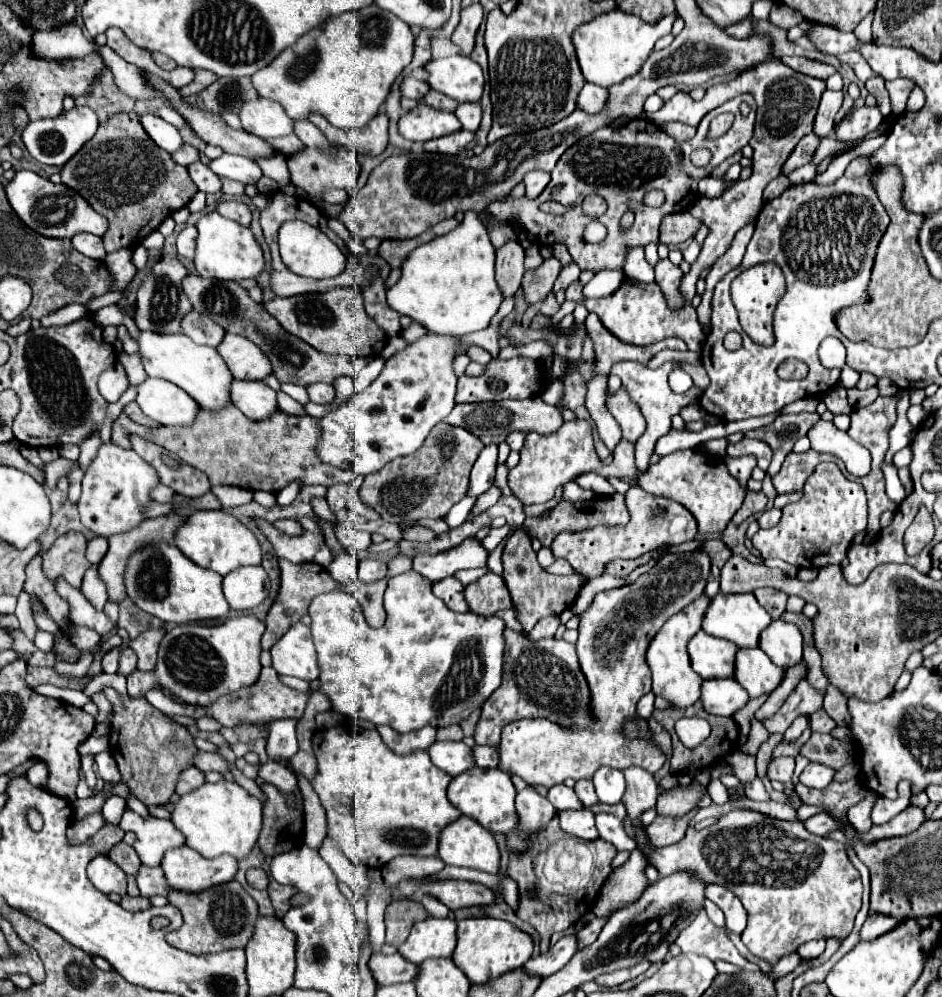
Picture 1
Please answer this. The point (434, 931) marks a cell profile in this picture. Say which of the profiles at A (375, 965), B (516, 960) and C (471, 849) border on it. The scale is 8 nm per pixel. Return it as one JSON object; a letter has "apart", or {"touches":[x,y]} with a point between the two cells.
{"A":{"touches":[406,959]},"B":{"touches":[455,939]},"C":"apart"}

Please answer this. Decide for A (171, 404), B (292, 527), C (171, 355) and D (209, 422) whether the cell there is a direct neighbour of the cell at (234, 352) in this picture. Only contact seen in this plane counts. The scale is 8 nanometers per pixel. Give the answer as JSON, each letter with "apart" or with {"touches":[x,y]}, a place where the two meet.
{"A":"apart","B":"apart","C":{"touches":[225,363]},"D":"apart"}

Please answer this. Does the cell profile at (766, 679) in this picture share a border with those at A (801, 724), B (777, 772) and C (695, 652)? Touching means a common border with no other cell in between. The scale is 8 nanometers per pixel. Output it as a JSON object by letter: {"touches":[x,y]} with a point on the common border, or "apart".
{"A":"apart","B":"apart","C":{"touches":[734,662]}}

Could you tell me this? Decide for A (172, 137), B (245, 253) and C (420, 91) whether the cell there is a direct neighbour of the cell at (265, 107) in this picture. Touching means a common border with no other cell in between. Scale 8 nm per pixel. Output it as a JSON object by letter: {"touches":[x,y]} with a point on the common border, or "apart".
{"A":"apart","B":"apart","C":"apart"}

